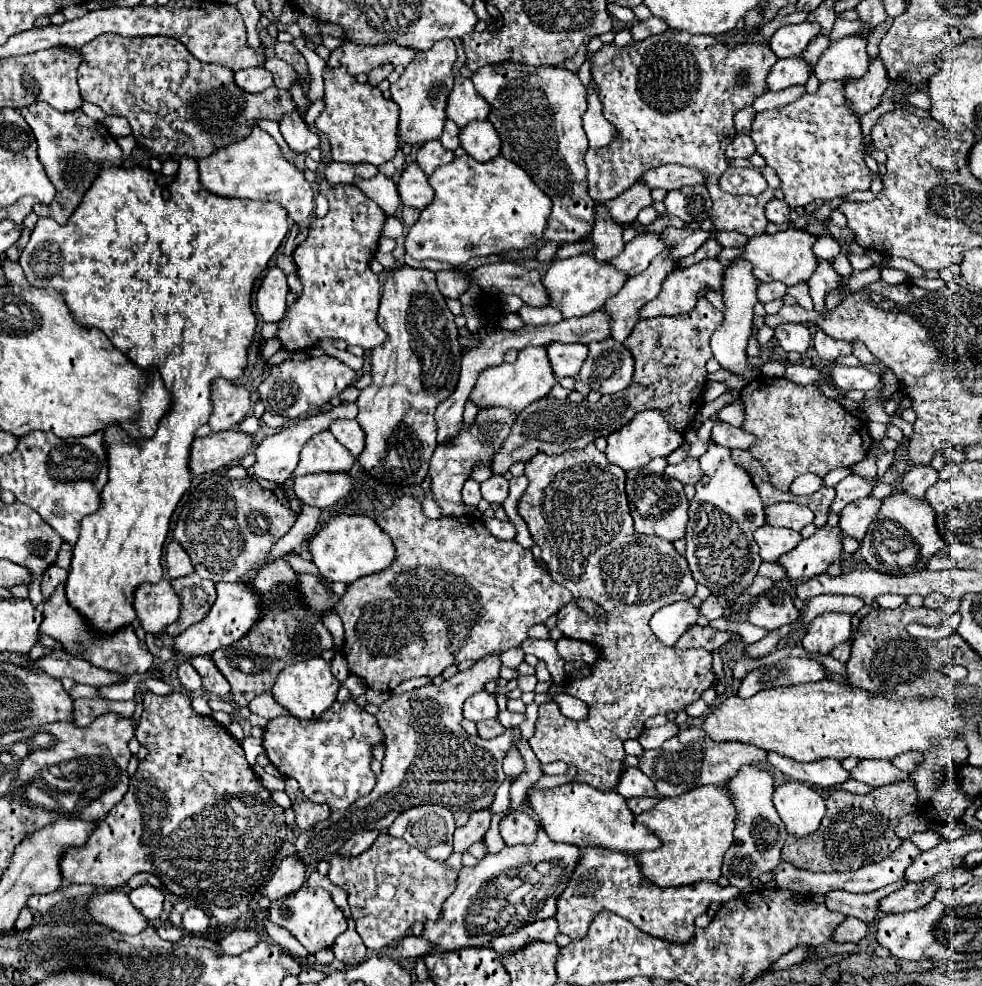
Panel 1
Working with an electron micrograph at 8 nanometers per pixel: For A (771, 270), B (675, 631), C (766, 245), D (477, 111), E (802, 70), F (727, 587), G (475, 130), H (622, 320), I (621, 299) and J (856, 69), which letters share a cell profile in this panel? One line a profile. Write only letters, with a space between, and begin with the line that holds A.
A C
B
D
E
F
G
H I
J

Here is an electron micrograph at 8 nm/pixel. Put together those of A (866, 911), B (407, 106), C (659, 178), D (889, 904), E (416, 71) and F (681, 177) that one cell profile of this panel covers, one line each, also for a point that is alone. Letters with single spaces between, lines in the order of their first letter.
A
B E
C F
D

